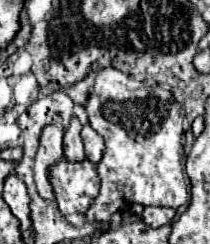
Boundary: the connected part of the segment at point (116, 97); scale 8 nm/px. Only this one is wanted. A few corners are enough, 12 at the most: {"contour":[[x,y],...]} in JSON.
{"contour":[[114,67],[86,109],[106,153],[86,221],[189,200],[184,109]]}

